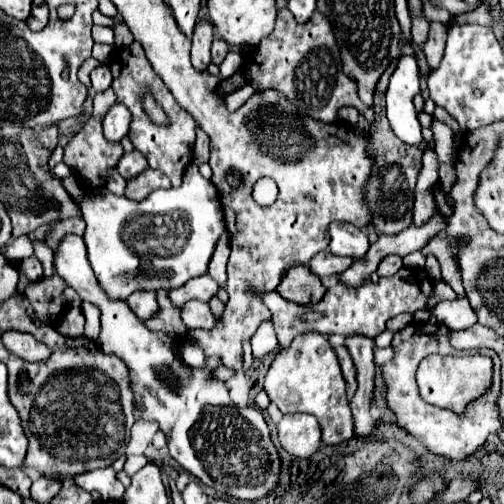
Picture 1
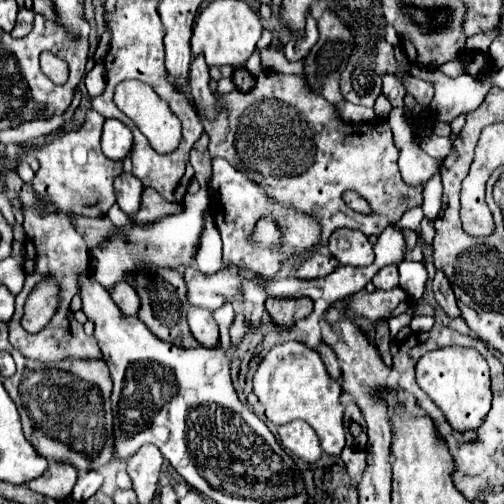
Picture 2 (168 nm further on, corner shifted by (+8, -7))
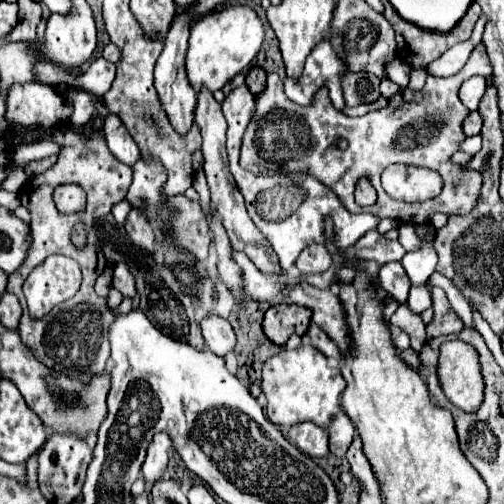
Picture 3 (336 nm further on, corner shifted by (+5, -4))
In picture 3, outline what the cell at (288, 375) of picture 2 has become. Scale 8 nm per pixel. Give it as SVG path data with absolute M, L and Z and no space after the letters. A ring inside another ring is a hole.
M299 345L283 355L273 355L263 365L261 389L267 393L267 417L279 427L291 427L295 423L311 421L329 431L331 453L344 457L355 437L355 427L347 413L339 411L339 395L345 389L345 379L339 369L329 367L327 357L313 345Z

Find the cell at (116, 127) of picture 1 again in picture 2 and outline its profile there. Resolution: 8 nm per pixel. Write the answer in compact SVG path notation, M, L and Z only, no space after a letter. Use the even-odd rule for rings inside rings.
M108 118L102 128L102 152L110 160L124 160L132 148L132 132L116 118Z

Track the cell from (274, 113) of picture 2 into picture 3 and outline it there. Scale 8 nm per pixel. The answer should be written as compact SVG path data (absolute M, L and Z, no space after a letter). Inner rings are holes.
M483 43L471 51L469 61L457 75L447 79L427 75L423 89L415 91L411 87L403 87L397 91L397 95L389 97L387 107L371 111L363 117L347 117L331 105L327 93L317 93L313 103L307 107L299 107L293 101L287 101L281 77L277 73L271 73L267 75L265 91L257 95L257 109L243 137L239 163L243 169L251 171L255 171L259 165L265 165L273 171L283 173L311 173L319 177L319 181L323 181L329 189L333 189L343 205L347 205L347 209L353 213L375 213L381 219L389 217L411 225L431 223L431 217L435 213L469 213L479 197L481 177L477 171L453 163L451 157L459 151L459 143L465 141L463 121L469 115L469 109L459 99L459 87L473 75L491 75L491 63ZM391 163L423 165L439 171L445 183L441 195L423 203L405 203L391 199L381 187L381 173ZM361 175L367 175L377 189L377 201L371 207L357 205L353 197L355 183Z

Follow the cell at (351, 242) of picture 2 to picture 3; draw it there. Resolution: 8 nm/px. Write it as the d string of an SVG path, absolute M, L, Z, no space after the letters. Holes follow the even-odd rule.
M371 231L363 235L359 243L355 243L355 255L359 259L375 259L379 265L385 265L389 261L401 261L405 249L399 241L389 241L379 231Z

